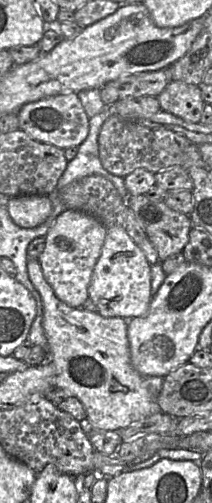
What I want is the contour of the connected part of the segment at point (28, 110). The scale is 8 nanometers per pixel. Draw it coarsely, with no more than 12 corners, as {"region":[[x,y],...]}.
{"region":[[76,92],[23,105],[19,128],[58,148],[89,130]]}

